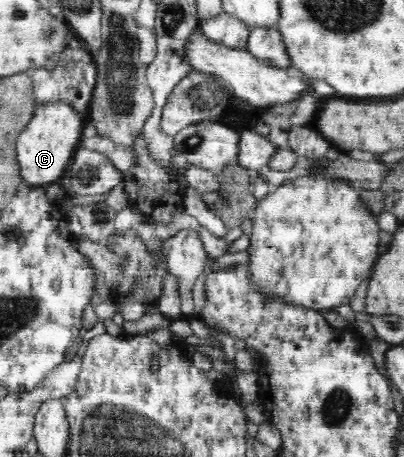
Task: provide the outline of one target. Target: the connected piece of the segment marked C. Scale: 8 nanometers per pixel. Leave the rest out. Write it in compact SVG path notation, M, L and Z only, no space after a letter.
M49 99L37 102L29 124L21 133L20 138L17 138L21 173L31 186L44 189L51 183L65 180L73 156L83 137L82 120L84 117L68 99Z

